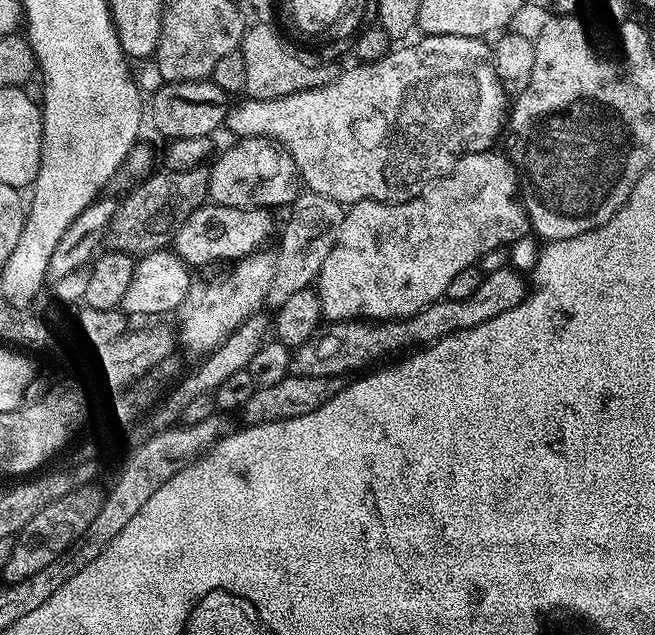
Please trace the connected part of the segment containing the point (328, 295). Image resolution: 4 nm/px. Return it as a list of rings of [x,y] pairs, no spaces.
[[[496,151],[466,154],[452,172],[412,200],[401,204],[363,200],[351,205],[345,211],[336,244],[322,263],[318,277],[324,316],[332,322],[403,320],[445,299],[450,281],[462,270],[479,265],[483,256],[498,251],[503,244],[529,235],[528,211],[524,209],[516,166],[505,153],[503,156]]]

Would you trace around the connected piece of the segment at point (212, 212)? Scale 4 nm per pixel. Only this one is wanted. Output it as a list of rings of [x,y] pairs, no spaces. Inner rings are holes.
[[[205,202],[190,214],[188,220],[176,232],[174,251],[189,266],[212,264],[215,260],[228,260],[227,262],[243,260],[263,245],[260,243],[267,238],[268,231],[272,228],[272,220],[268,217],[271,215],[265,209],[249,207],[248,212],[244,211],[243,207],[231,208]]]

